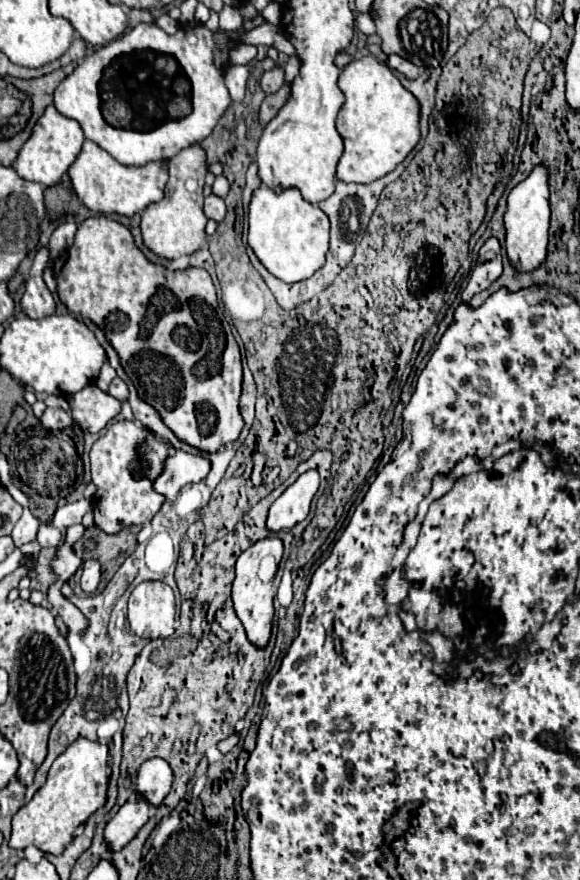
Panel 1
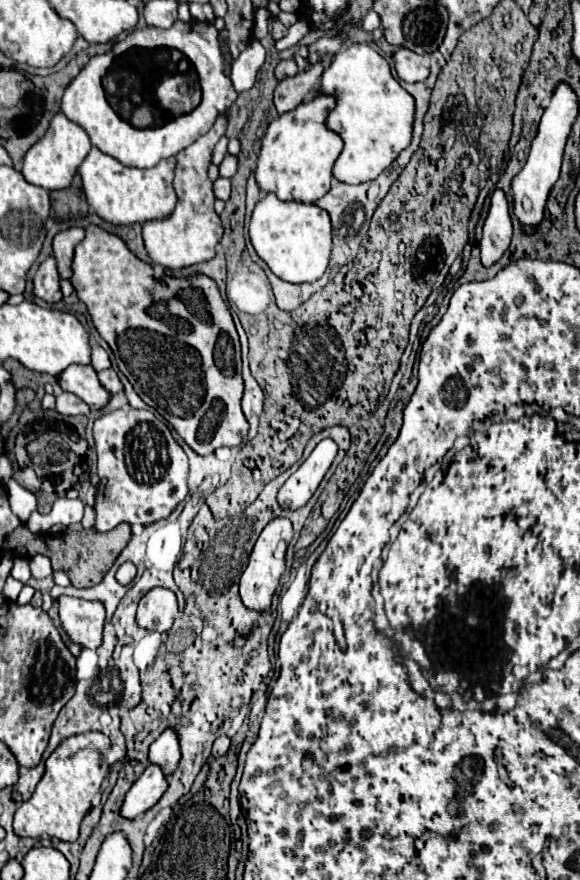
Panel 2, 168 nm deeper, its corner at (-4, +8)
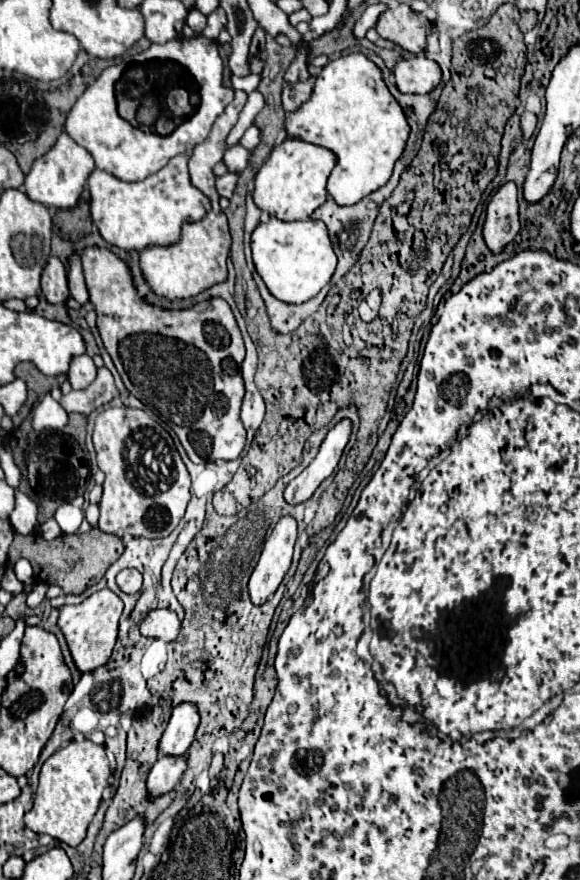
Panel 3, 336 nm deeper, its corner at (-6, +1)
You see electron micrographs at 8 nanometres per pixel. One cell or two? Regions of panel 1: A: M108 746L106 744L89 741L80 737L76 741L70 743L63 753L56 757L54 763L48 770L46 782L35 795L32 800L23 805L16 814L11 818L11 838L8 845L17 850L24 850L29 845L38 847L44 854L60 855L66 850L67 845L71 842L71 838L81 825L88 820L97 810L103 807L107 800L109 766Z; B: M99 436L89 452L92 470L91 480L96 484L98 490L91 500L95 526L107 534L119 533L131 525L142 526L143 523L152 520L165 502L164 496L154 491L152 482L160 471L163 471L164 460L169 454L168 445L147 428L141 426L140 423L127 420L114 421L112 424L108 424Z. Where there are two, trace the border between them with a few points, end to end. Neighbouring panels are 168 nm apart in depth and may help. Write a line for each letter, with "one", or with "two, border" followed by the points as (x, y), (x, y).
A: one
B: one

